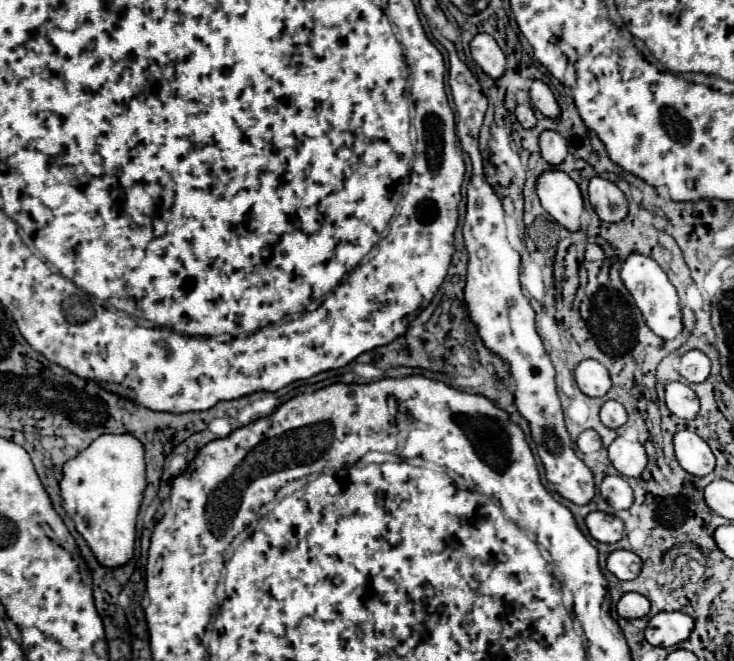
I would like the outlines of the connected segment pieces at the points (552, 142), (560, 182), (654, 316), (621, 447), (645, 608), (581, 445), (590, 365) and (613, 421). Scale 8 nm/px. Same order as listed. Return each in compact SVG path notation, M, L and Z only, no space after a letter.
M550 129L540 133L540 151L542 151L542 157L550 165L560 165L568 155L566 141L562 139L562 135L558 135L556 131L550 131Z
M542 171L536 179L536 195L542 207L566 229L576 231L580 227L582 193L572 177L564 171Z
M630 253L622 267L620 267L620 279L624 283L624 287L630 291L630 295L634 297L634 303L638 305L638 309L642 311L646 325L662 339L674 339L680 331L682 331L682 313L678 307L678 293L674 289L674 285L668 281L666 273L662 271L662 267L640 253Z
M616 437L614 443L608 445L610 463L626 477L638 477L646 467L646 451L638 441L626 441L624 437Z
M624 593L616 605L616 611L624 619L644 617L650 611L650 601L640 593Z
M588 429L588 431L580 433L580 437L578 437L576 445L578 445L578 449L580 449L582 453L594 453L594 451L600 451L602 441L600 441L600 437L598 437L598 433L596 433L596 431Z
M584 359L574 369L578 389L588 397L604 397L612 387L606 367L594 359Z
M606 401L600 409L600 421L610 429L618 429L626 423L626 409L618 401Z

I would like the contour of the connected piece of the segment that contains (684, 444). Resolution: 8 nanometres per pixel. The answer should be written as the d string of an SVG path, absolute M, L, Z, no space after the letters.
M688 429L674 433L674 453L680 467L690 475L704 477L714 469L714 455L708 443Z

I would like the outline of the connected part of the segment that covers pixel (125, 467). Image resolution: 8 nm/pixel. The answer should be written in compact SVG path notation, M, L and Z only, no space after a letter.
M128 431L118 435L100 435L74 459L64 463L60 479L62 507L102 567L118 569L132 559L136 543L136 517L144 491L144 445Z

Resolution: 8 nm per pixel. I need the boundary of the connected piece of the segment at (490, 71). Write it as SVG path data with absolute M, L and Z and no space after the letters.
M488 33L474 35L474 39L470 41L470 49L472 49L472 59L482 67L486 75L498 79L504 73L506 69L504 53Z

